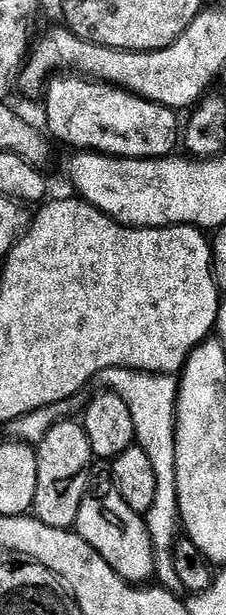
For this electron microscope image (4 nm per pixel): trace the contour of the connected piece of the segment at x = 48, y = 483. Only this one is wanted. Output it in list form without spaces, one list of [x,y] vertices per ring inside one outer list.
[[[67,420],[57,422],[46,433],[44,440],[38,443],[36,451],[38,471],[33,517],[52,528],[69,530],[77,523],[80,504],[86,499],[86,491],[92,485],[90,469],[96,465],[92,444],[88,444],[88,436],[81,421]]]

